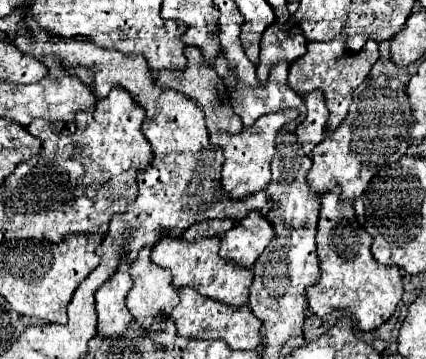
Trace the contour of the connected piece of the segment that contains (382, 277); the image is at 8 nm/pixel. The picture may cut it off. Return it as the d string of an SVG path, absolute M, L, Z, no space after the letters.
M340 190L328 192L320 198L322 210L318 220L318 258L320 280L306 290L310 310L316 316L326 316L334 310L348 310L356 318L358 330L376 330L396 310L402 298L402 270L398 266L384 266L372 258L372 238L356 222L352 204L340 202Z

